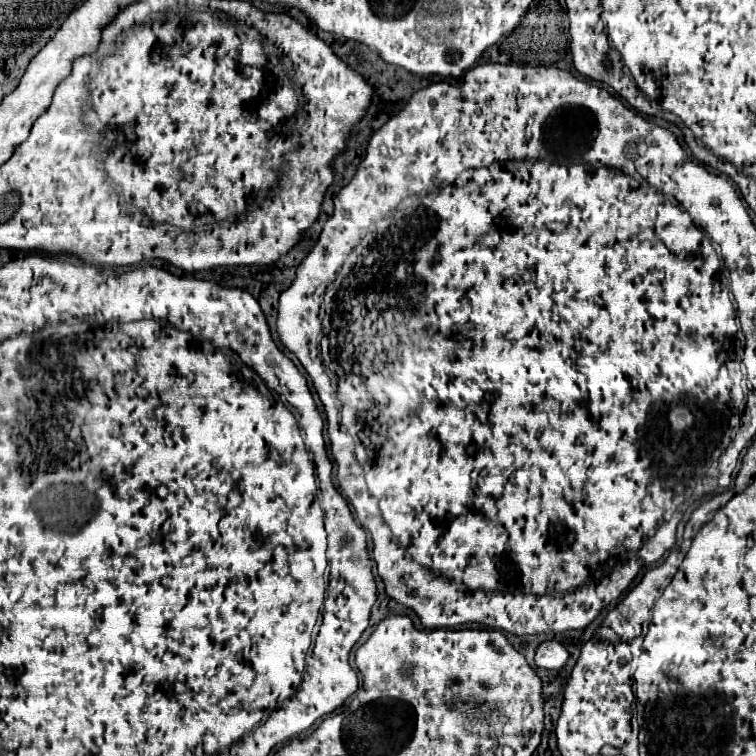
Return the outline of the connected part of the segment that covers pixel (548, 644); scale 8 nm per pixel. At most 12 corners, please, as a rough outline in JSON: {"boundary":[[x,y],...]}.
{"boundary":[[558,641],[536,649],[540,669],[562,669],[568,651]]}

